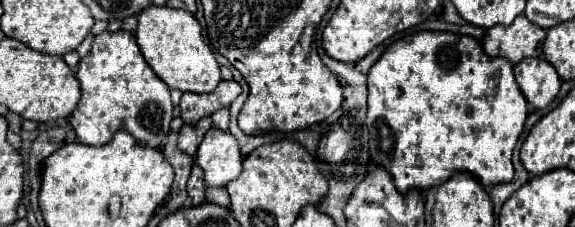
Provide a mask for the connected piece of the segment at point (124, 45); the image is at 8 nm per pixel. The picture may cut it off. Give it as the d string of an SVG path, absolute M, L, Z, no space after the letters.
M118 30L98 34L90 54L80 60L76 78L80 82L82 98L68 122L82 144L102 146L118 130L126 130L152 148L162 146L172 120L170 88L146 64L132 32Z

